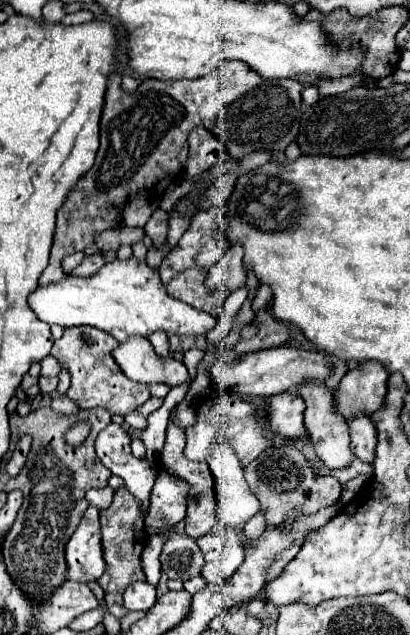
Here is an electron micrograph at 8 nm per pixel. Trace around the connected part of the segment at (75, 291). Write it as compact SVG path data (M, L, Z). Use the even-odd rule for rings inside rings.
M135 256L127 260L115 258L107 262L93 276L65 276L59 282L39 286L29 298L29 308L47 324L67 326L93 326L111 334L117 342L129 336L149 336L155 330L173 334L207 334L215 328L215 320L207 312L199 312L185 302L169 298L161 284L159 270Z

